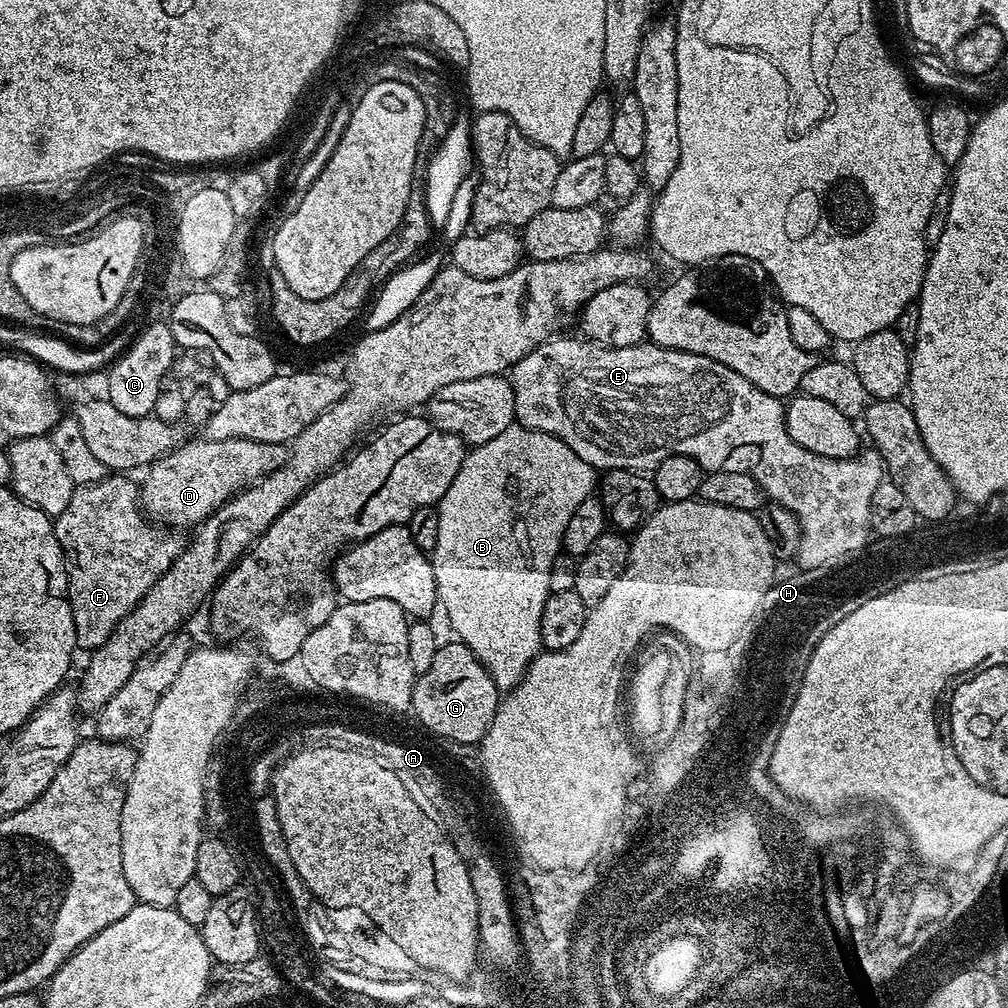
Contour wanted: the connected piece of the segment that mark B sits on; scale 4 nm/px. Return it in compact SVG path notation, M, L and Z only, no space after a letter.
M513 426L502 430L502 434L498 434L498 438L490 438L490 442L475 445L465 455L454 482L450 482L450 490L446 490L446 494L440 499L438 542L436 548L430 553L436 579L436 594L442 605L442 612L444 608L453 630L460 635L457 636L459 643L466 645L480 659L484 669L491 670L492 676L496 676L496 680L500 680L500 684L512 684L512 680L516 680L516 676L520 676L520 668L524 668L524 660L528 660L528 656L532 656L532 652L536 652L536 647L541 643L542 610L550 595L550 566L554 566L557 556L561 555L566 525L570 523L574 510L578 510L578 506L582 506L582 502L586 502L586 498L593 495L597 484L597 469L587 464L582 458L578 458L578 454L574 454L574 450L570 450L570 446L566 446L566 442L545 432L536 432L533 428Z

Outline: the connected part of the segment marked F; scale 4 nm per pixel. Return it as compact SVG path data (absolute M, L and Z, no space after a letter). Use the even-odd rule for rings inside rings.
M108 474L96 484L81 484L73 491L70 506L55 517L56 537L68 570L68 601L72 607L77 649L95 650L101 648L106 638L138 606L140 599L158 582L158 578L178 558L182 547L177 533L172 530L161 531L146 519L138 499L137 481L127 480L124 474Z

